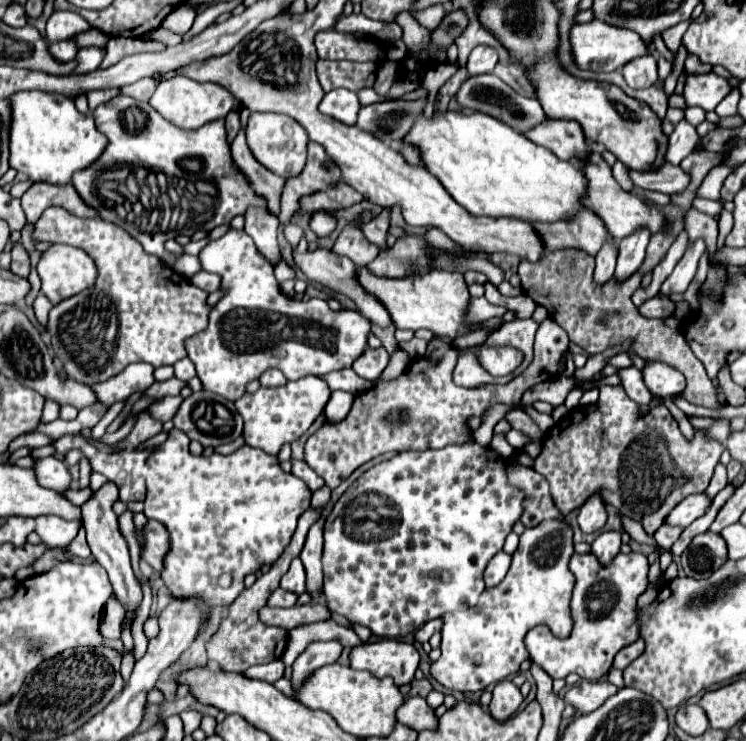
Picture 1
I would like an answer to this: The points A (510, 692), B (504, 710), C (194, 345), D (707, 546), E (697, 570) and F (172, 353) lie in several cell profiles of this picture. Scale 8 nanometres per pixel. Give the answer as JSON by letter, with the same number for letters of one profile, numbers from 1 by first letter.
{"A":1,"B":1,"C":2,"D":3,"E":3,"F":4}

